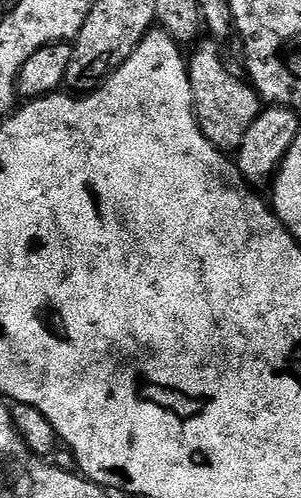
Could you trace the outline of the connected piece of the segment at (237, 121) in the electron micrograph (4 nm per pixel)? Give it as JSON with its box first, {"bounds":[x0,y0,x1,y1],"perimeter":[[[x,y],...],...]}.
{"bounds":[188,41,262,152],"perimeter":[[[201,41],[195,47],[197,50],[190,54],[188,62],[192,106],[196,110],[196,119],[206,140],[210,140],[210,144],[214,144],[220,150],[235,152],[240,149],[242,140],[246,140],[246,131],[250,124],[254,124],[254,120],[260,115],[262,99],[243,77],[235,78],[228,71],[228,66],[224,63],[219,48],[216,47],[219,45],[215,41],[207,41],[204,43]]]}

